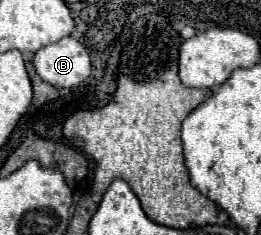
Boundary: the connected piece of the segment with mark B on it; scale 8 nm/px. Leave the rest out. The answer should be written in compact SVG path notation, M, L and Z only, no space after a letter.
M70 36L40 48L32 62L36 74L56 88L80 86L90 76L90 56L86 48Z

